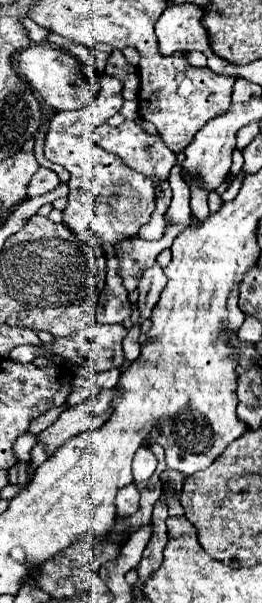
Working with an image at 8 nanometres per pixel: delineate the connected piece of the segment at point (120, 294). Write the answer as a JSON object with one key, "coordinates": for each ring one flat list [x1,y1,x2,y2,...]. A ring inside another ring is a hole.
{"coordinates":[[103,73,99,77,99,83,101,83,101,91,97,95,97,101,95,103,89,103,81,109,75,109,75,111,57,111,51,119,51,125,49,125,49,133,45,137,45,157,51,161,51,163,59,163,61,167,65,167,69,173,71,173,71,179,69,179,69,205,67,209,63,211,63,223,83,241,87,243,93,243,93,233,97,235,97,245,105,249,105,255,109,259,107,263,107,285,103,289,103,293,99,295,99,299,96,307,96,316,93,323,89,325,95,325,95,323,102,324,117,324,127,321,131,317,131,301,129,301,129,295,127,295,127,289,123,287,123,281,117,273,119,269,119,263,115,259,115,243,117,239,123,239,123,237,135,237,139,227,145,225,149,221,149,215,151,211,155,209,155,183,145,177,145,175,139,175,135,171,131,171,129,167,125,167,119,157,113,157,111,153,103,151,99,145,95,145,91,139,89,139,89,131,93,131,95,127,103,125,111,115,119,113,121,105,123,105,123,83,117,79,117,77,111,77,107,73]]}

